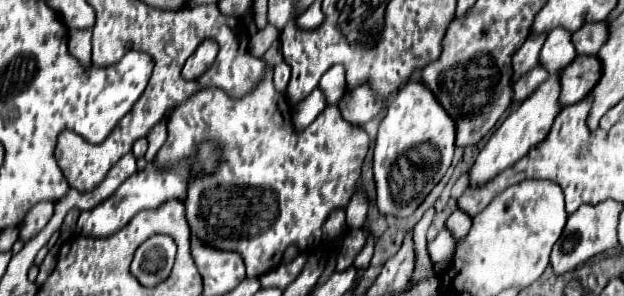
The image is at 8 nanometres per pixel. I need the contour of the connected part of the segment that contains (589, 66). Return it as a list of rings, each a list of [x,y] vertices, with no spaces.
[[[578,55],[574,63],[566,65],[560,73],[560,103],[562,107],[574,105],[586,97],[594,81],[598,81],[600,63],[598,57]]]

